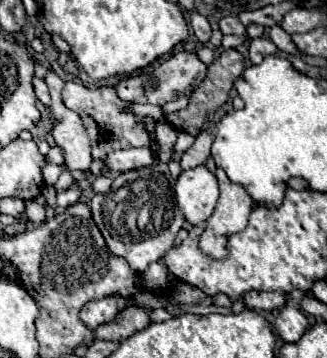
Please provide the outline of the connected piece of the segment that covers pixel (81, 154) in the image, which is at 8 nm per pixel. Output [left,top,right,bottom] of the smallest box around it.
[45,71,91,171]

